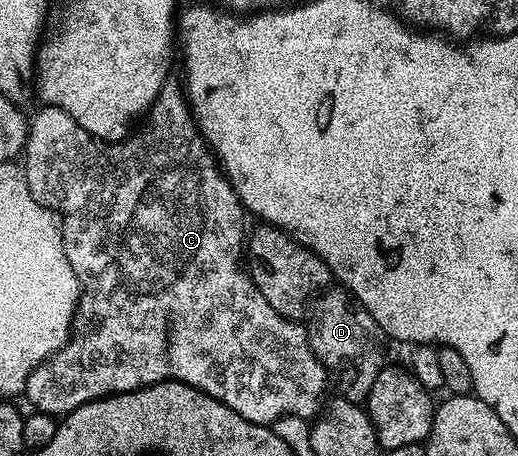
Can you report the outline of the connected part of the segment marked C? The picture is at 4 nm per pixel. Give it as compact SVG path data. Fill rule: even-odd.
M165 82L160 96L152 103L147 118L143 120L144 128L141 131L133 130L131 134L119 141L95 139L86 129L82 129L82 125L78 125L78 121L74 121L74 117L70 117L70 113L66 113L60 107L44 105L39 108L41 111L36 116L34 114L31 116L28 125L28 142L25 143L22 152L22 166L28 188L38 202L62 213L64 252L77 275L86 280L87 298L89 295L97 303L96 311L100 314L100 320L97 321L93 331L84 331L81 335L73 334L61 351L55 351L51 359L34 368L32 376L24 384L23 394L28 395L33 408L42 409L46 415L63 417L69 411L78 409L95 399L105 399L107 395L121 395L127 391L136 391L139 387L151 387L154 383L175 381L185 383L187 387L196 387L199 391L205 391L222 405L234 409L238 417L251 423L272 425L281 415L301 415L303 419L311 420L321 410L320 402L324 399L324 390L328 387L330 372L309 347L307 330L297 320L287 319L277 313L270 305L270 301L262 297L251 274L242 266L242 248L246 243L246 230L244 231L246 212L240 203L240 198L229 183L226 181L216 183L218 171L216 157L204 142L200 128L192 118L192 108L188 106L181 84L172 82ZM72 159L120 159L121 165L128 167L129 173L140 183L100 183L97 187L72 187ZM120 275L124 275L124 279L172 279L172 287L168 287L168 291L152 291L152 295L144 295L144 299L140 299L140 295L128 295L124 287L116 287L116 279L120 279Z

